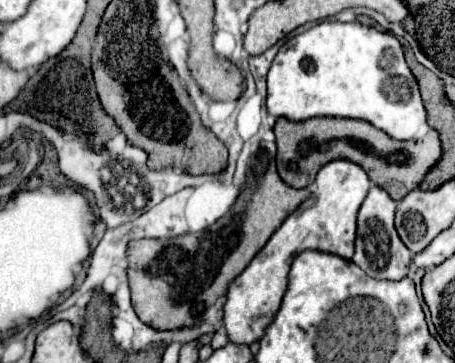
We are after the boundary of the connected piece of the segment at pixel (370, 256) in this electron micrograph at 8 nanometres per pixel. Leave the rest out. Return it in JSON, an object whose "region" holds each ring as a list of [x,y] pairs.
{"region":[[[371,186],[357,218],[357,240],[355,240],[355,254],[353,262],[363,268],[363,272],[371,278],[385,278],[385,280],[403,280],[407,276],[411,264],[411,250],[399,238],[393,218],[395,218],[395,200],[379,186]]]}

